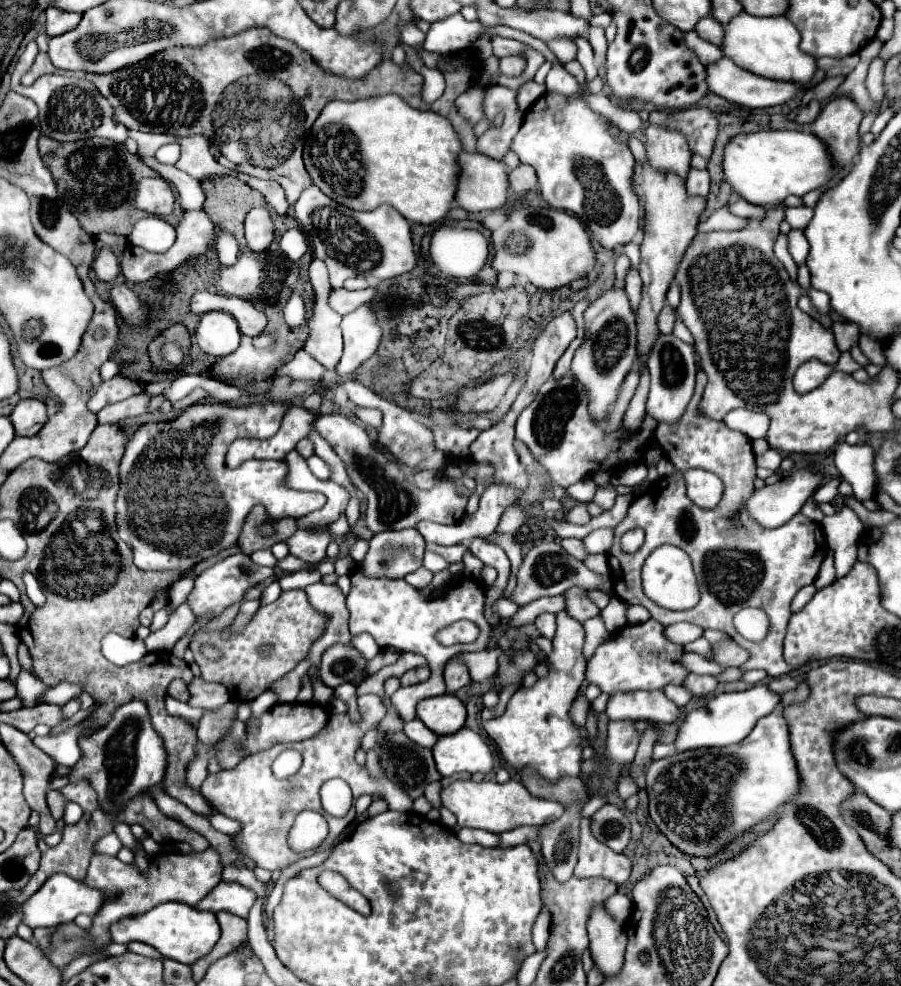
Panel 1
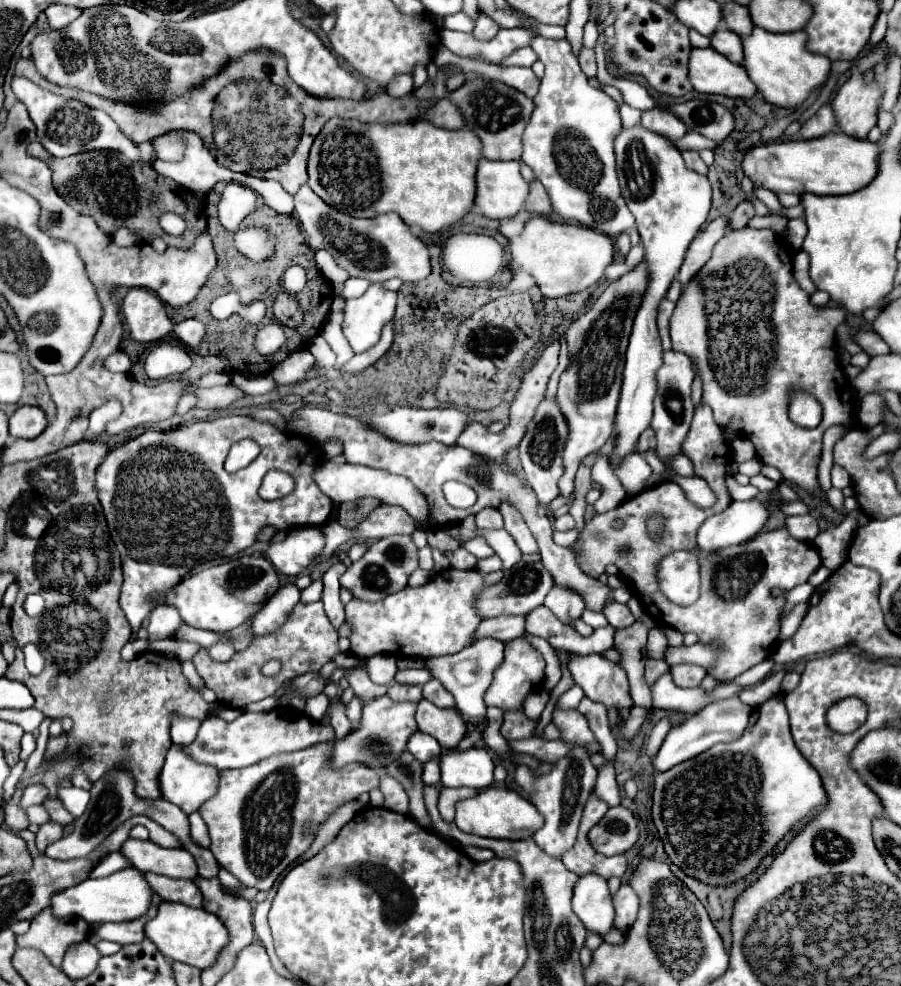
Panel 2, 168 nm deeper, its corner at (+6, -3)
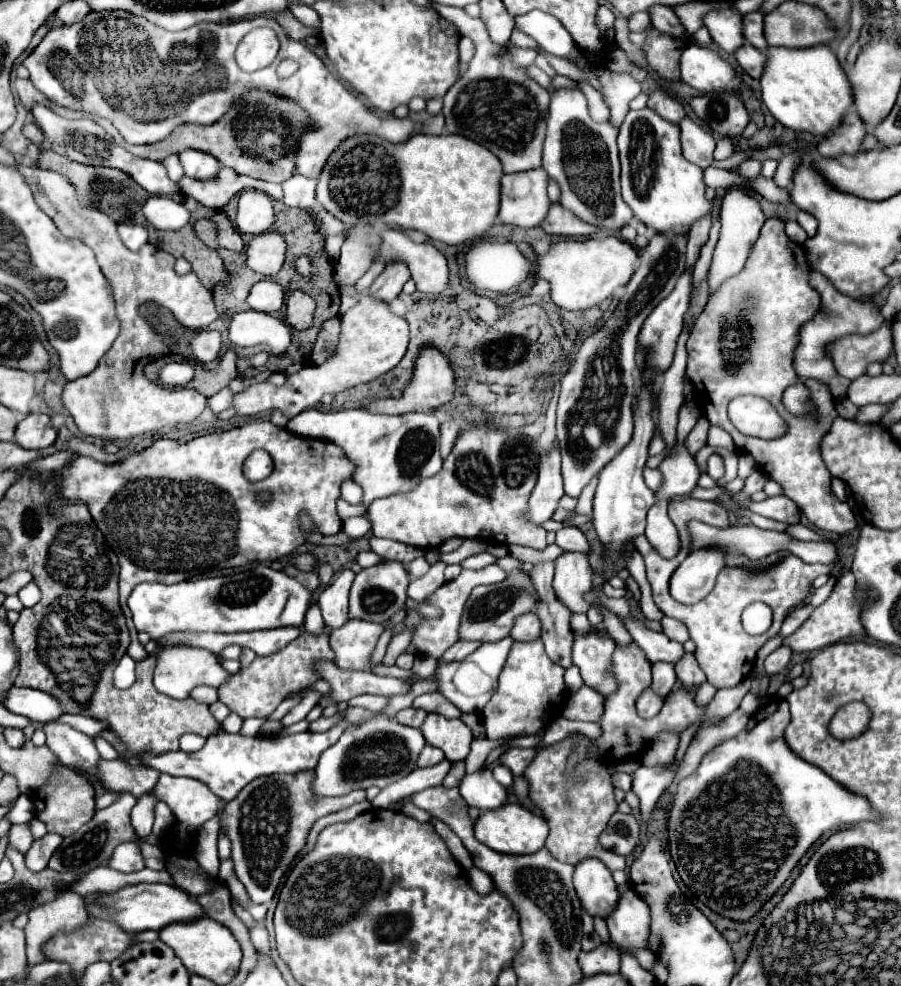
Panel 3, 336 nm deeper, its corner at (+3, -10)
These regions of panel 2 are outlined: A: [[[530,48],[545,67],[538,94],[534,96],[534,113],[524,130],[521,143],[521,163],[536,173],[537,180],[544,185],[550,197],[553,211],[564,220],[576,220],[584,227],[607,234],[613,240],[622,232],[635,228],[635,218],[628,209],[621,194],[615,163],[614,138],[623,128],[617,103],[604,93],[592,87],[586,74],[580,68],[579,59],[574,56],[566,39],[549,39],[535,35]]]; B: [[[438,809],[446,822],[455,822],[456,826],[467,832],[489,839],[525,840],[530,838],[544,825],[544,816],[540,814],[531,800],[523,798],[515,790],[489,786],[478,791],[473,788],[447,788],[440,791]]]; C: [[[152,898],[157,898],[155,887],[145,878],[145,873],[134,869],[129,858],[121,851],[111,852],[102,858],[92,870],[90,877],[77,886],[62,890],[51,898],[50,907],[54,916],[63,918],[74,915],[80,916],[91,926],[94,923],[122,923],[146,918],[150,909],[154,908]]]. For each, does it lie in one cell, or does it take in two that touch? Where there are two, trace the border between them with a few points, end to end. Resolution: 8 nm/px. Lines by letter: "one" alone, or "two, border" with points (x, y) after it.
A: one
B: two, border (479, 792), (471, 797), (460, 800), (455, 805), (454, 821)
C: two, border (132, 867), (118, 869), (99, 877), (90, 877)

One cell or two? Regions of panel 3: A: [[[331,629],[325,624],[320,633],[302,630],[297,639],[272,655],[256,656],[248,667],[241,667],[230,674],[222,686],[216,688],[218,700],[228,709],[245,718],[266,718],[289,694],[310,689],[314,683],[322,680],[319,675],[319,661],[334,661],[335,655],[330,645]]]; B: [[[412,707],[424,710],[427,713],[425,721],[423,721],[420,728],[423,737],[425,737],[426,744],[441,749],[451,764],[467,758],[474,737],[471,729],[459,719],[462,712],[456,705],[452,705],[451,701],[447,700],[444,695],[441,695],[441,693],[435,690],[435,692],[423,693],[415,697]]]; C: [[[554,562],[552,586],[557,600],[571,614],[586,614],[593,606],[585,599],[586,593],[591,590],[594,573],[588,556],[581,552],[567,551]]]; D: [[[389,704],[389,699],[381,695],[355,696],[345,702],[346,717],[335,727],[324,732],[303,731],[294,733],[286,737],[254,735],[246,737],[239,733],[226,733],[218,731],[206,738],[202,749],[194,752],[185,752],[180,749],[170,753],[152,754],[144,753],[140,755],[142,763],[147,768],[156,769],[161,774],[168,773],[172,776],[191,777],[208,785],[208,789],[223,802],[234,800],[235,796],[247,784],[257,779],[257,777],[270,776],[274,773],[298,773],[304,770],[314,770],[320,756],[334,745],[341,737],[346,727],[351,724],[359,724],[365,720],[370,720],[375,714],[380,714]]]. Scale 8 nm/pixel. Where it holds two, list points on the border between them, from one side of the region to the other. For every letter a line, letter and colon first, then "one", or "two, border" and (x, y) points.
A: one
B: two, border (427, 713), (438, 712), (448, 718), (458, 718)
C: one
D: two, border (347, 706), (359, 705), (375, 713)

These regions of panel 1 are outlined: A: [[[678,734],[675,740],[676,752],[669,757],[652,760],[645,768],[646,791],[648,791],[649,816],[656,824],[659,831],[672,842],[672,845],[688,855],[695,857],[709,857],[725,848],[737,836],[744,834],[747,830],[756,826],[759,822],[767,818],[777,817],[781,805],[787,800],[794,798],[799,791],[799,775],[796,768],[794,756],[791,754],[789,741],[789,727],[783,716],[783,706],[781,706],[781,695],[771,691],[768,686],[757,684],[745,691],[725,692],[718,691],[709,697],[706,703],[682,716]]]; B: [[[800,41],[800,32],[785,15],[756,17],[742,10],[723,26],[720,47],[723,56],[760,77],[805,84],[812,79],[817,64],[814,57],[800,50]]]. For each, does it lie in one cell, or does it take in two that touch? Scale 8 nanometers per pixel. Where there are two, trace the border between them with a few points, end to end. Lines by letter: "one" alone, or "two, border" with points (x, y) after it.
A: two, border (780, 704), (762, 716), (750, 732), (737, 743), (677, 752)
B: one

